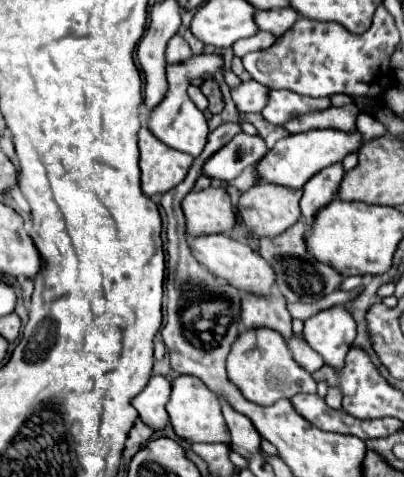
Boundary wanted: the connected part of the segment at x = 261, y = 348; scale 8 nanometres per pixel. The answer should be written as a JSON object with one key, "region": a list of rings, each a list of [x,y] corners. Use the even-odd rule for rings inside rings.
{"region":[[[256,327],[242,331],[234,341],[228,359],[226,359],[228,379],[244,393],[244,397],[258,405],[272,405],[276,399],[286,397],[290,399],[296,393],[316,393],[316,381],[310,377],[304,367],[300,367],[292,351],[288,349],[286,339],[268,327]]]}

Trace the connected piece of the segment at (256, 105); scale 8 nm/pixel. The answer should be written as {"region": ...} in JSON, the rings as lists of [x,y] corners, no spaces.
{"region":[[[242,81],[238,87],[230,89],[232,101],[238,111],[260,111],[268,97],[268,87],[256,83],[256,81]]]}

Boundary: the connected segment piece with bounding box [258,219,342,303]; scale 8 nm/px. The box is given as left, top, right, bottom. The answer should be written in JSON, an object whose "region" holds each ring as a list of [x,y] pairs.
{"region":[[[298,219],[296,225],[288,227],[288,231],[284,231],[284,235],[278,235],[276,239],[260,239],[258,253],[276,271],[276,289],[286,297],[286,301],[312,303],[312,301],[316,301],[316,297],[324,297],[324,295],[332,293],[334,289],[338,289],[338,285],[342,283],[342,275],[336,269],[326,267],[314,255],[308,253],[306,231],[308,231],[306,221]]]}

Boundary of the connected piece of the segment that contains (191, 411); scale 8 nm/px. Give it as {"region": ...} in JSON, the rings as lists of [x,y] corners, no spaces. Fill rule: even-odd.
{"region":[[[178,375],[172,381],[172,395],[166,405],[170,423],[180,439],[190,443],[226,443],[230,445],[230,431],[224,423],[220,399],[194,375]]]}

